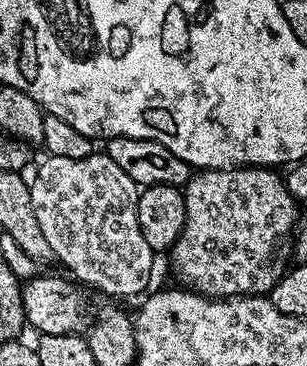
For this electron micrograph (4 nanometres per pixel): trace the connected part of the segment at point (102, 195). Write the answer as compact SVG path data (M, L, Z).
M95 152L83 160L67 160L67 156L49 156L44 160L46 162L29 182L29 191L31 208L35 208L35 220L39 220L39 228L43 228L47 244L51 244L53 258L61 261L78 283L86 282L105 294L114 294L117 298L144 295L150 289L149 273L153 270L155 251L149 247L147 240L143 240L143 232L139 232L137 183L105 152Z

